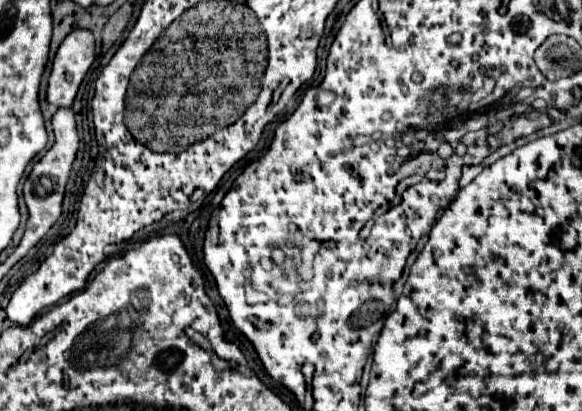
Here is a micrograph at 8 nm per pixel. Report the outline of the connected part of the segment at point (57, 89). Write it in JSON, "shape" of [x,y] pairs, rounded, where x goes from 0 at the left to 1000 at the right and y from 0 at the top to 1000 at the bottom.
{"shape":[[[127,73],[103,107],[93,151],[89,180],[82,190],[79,243],[86,258],[117,263],[127,248],[127,234],[144,195],[155,156],[162,151],[162,88],[151,73]]]}

